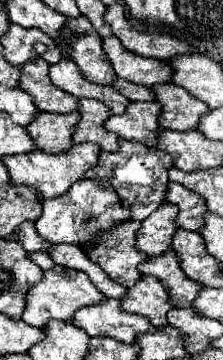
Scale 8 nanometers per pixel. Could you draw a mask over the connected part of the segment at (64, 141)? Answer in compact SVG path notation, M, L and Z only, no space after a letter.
M47 113L35 115L35 121L27 125L27 133L33 139L37 151L61 153L67 151L71 143L71 127L75 127L75 113Z

